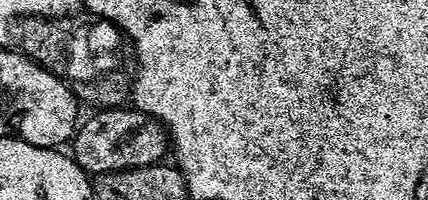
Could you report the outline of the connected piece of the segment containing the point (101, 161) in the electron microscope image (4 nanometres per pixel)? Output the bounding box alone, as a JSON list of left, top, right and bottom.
[70,106,170,174]

